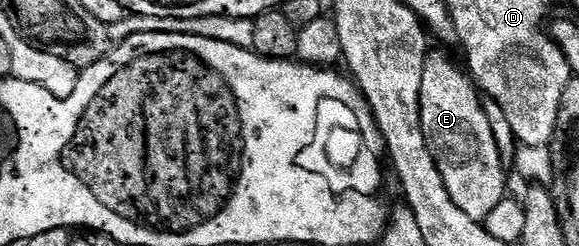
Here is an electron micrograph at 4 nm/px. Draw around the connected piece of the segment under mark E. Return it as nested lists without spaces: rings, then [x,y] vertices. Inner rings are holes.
[[[429,53],[420,89],[422,136],[426,136],[426,144],[434,156],[434,164],[438,164],[438,172],[442,172],[442,180],[446,180],[450,200],[454,200],[470,220],[483,223],[506,198],[506,165],[500,159],[498,144],[482,105],[481,91],[461,67],[460,70],[446,55]]]

